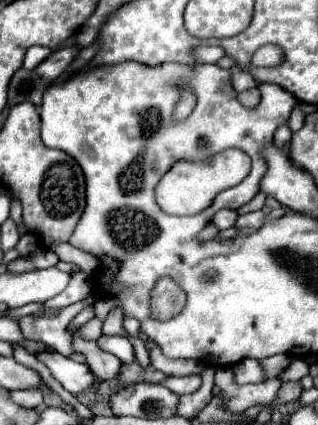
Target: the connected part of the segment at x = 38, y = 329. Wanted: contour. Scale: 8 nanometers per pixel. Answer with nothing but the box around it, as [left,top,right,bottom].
[19,294,96,356]

